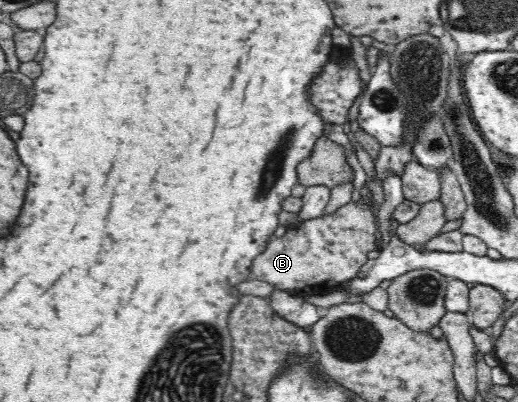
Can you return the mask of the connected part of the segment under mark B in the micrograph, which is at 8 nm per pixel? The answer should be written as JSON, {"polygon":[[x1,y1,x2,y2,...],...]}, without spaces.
{"polygon":[[371,196,368,202,361,199,357,204,350,201,331,214,322,215,312,220,301,221,287,228,282,237,272,237,268,240,265,251,255,256,251,266,252,277,276,287,279,290,301,290,305,295,330,292,343,288,348,280,356,278,360,268,368,262,368,252,376,247,376,217,370,208]]}

